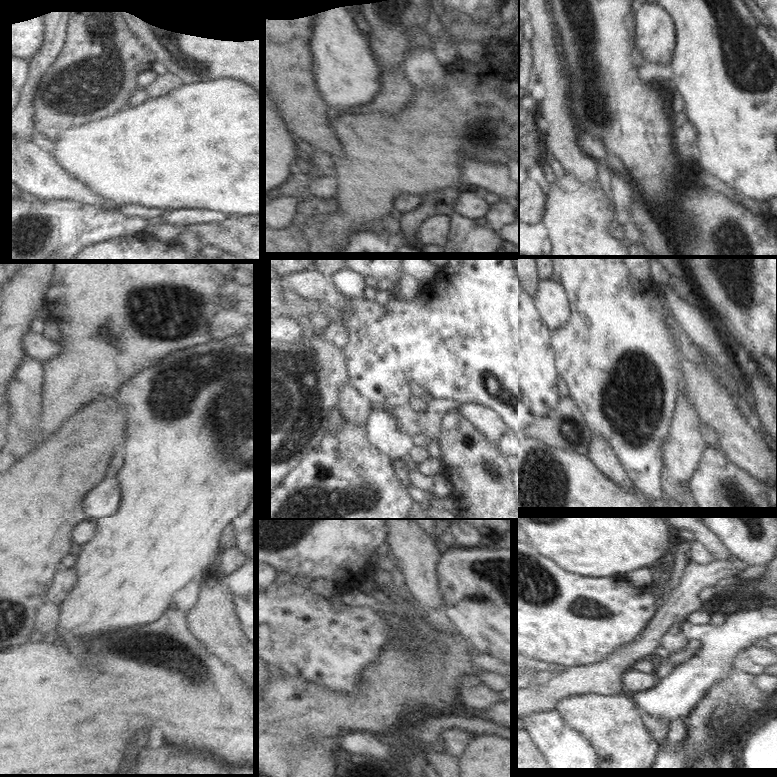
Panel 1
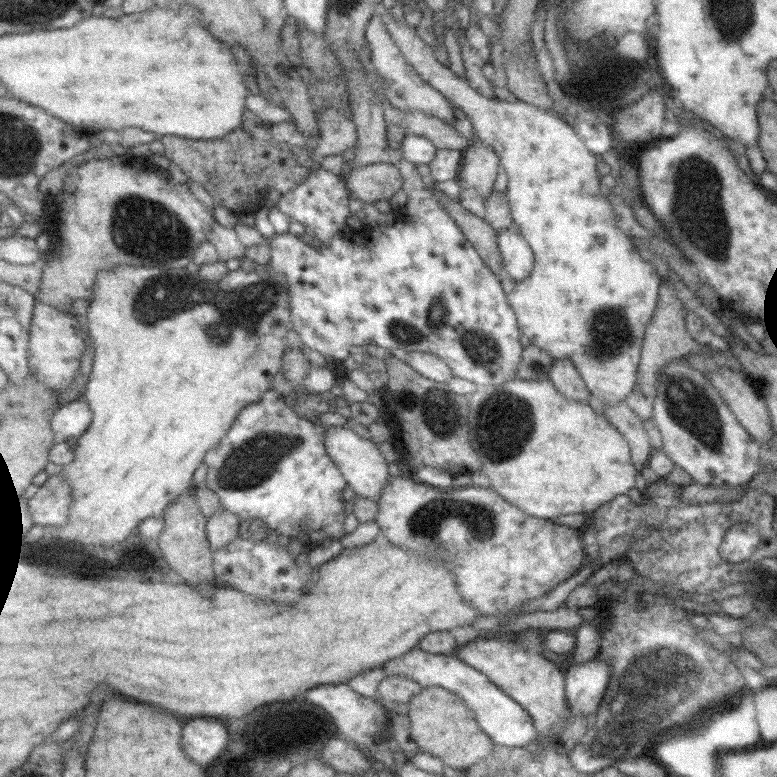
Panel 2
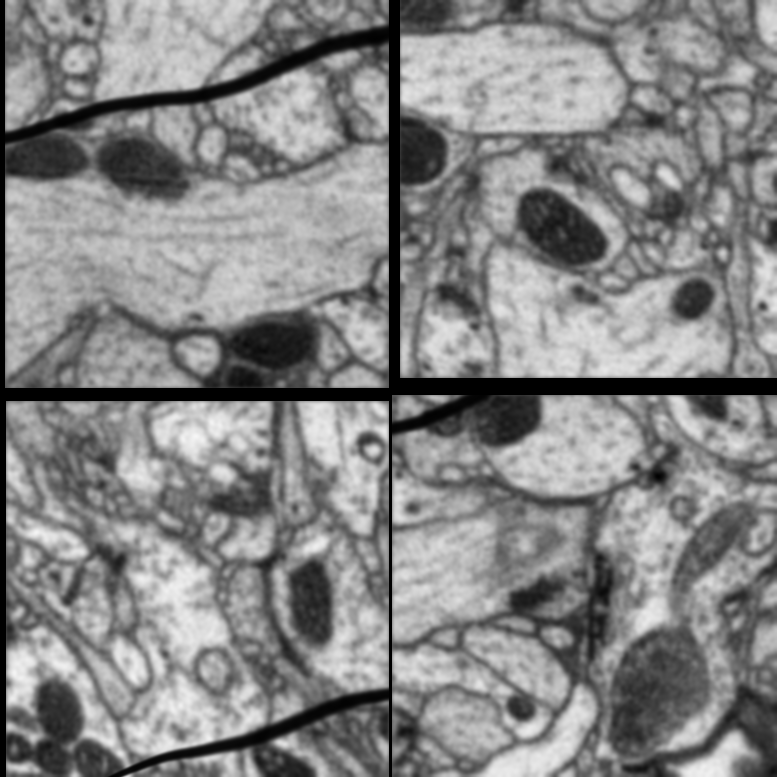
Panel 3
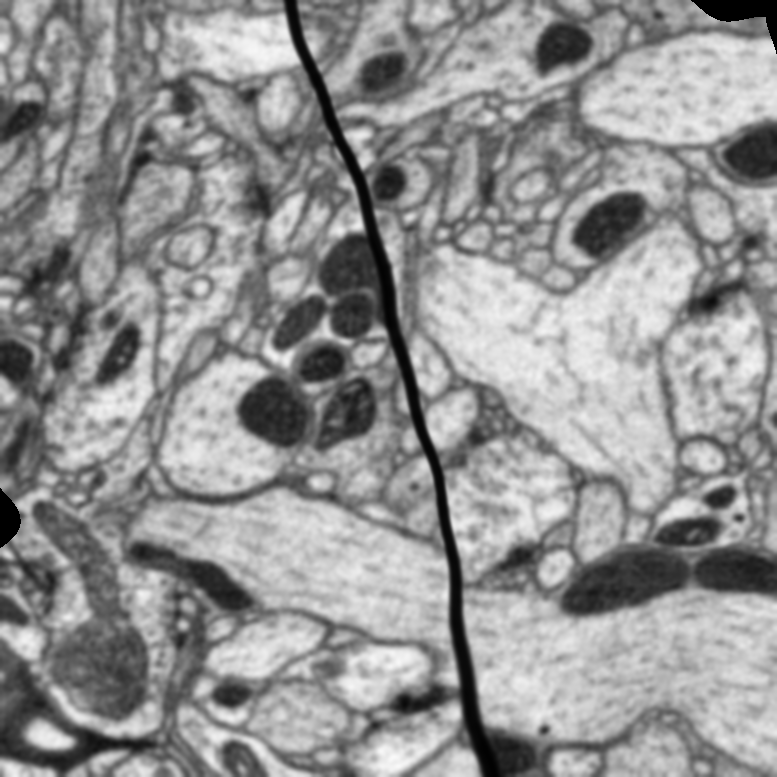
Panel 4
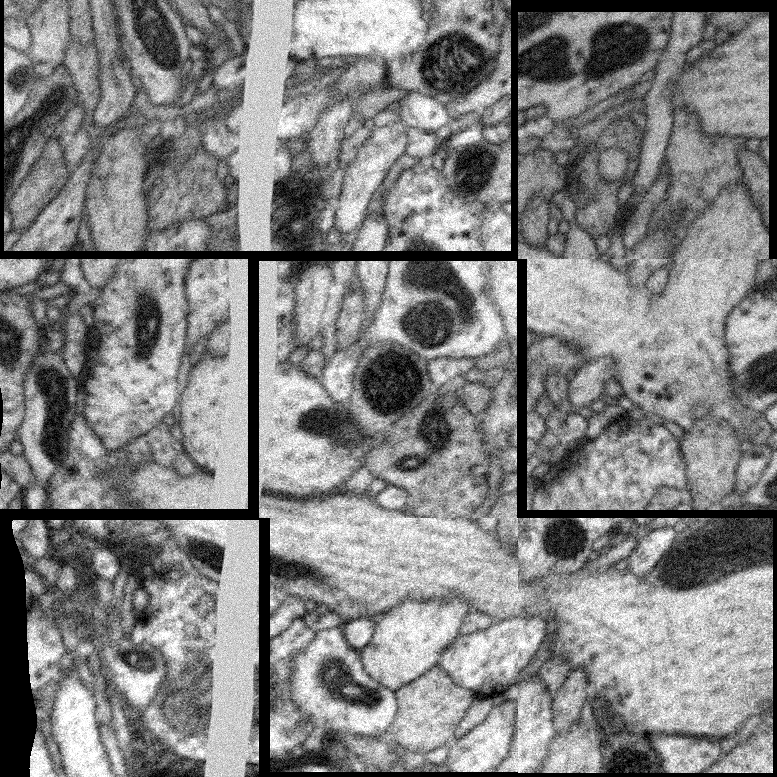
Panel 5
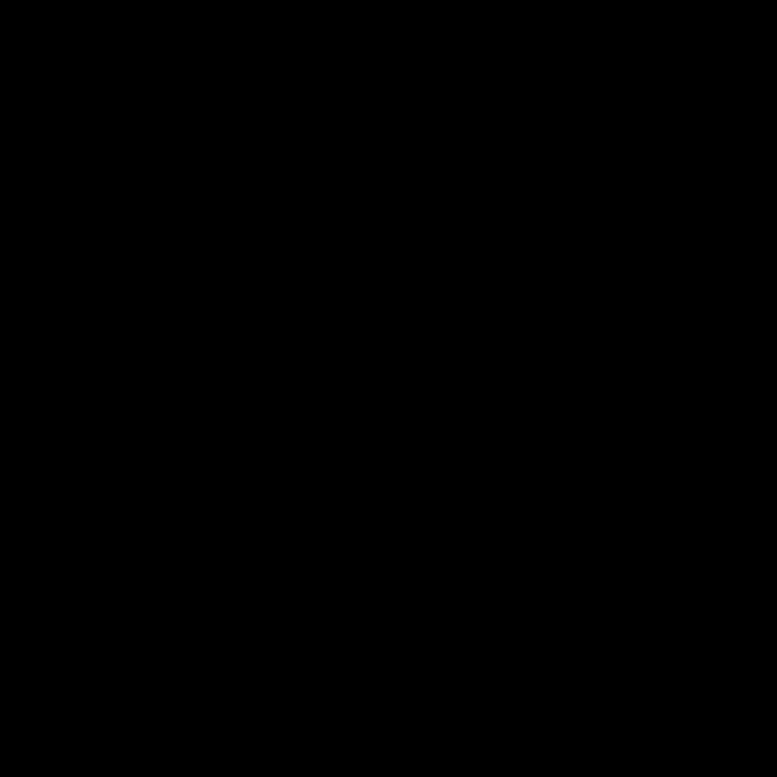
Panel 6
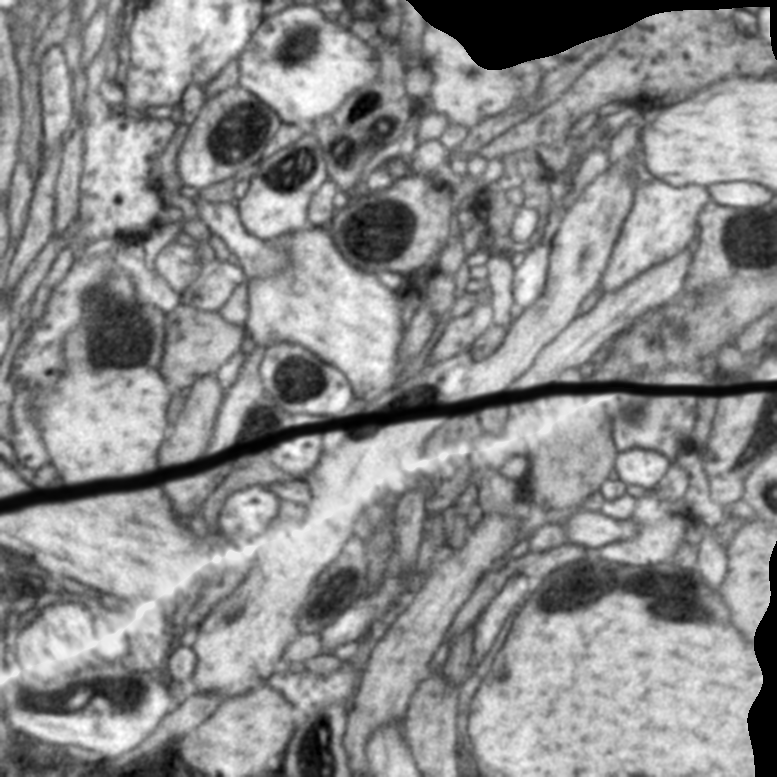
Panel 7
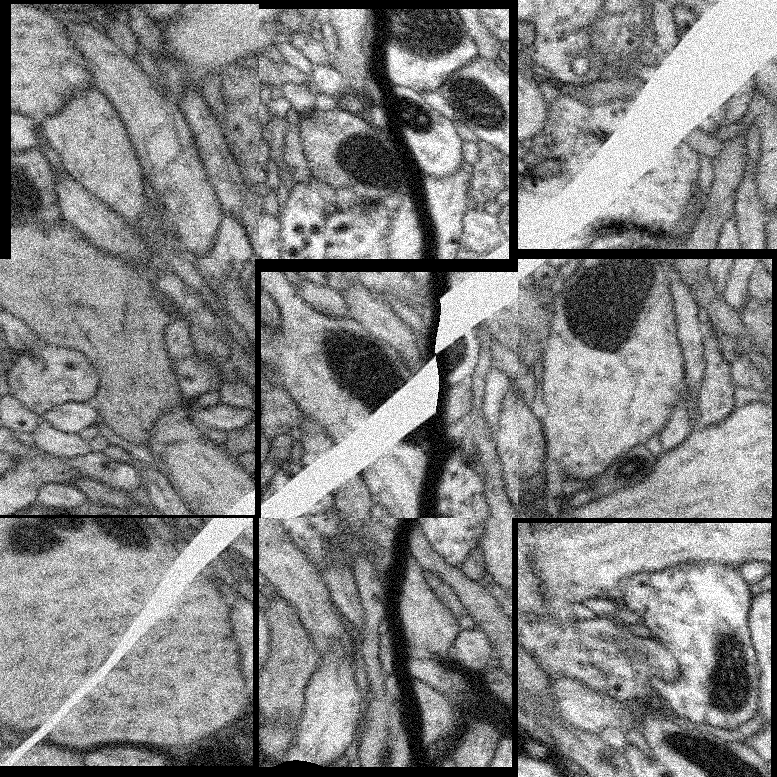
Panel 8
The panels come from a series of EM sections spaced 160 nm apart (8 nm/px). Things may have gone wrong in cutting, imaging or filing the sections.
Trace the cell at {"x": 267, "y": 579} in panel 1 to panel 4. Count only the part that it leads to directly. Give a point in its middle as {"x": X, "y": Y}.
{"x": 553, "y": 567}

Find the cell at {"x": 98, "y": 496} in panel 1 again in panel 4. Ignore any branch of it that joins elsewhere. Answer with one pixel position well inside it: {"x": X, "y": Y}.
{"x": 701, "y": 458}

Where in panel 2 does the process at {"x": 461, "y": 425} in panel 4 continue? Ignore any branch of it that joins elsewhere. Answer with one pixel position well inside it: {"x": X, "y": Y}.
{"x": 366, "y": 472}

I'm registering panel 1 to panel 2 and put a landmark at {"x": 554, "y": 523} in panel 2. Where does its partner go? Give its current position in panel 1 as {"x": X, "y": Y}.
{"x": 607, "y": 578}

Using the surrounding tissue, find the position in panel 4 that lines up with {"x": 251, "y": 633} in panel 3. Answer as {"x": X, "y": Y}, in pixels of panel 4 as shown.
{"x": 153, "y": 218}

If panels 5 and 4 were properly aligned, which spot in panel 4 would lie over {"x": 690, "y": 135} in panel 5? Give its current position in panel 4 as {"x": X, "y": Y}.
{"x": 625, "y": 142}

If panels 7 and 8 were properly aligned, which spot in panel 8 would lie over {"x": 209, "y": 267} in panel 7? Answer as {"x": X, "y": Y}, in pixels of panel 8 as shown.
{"x": 498, "y": 219}

